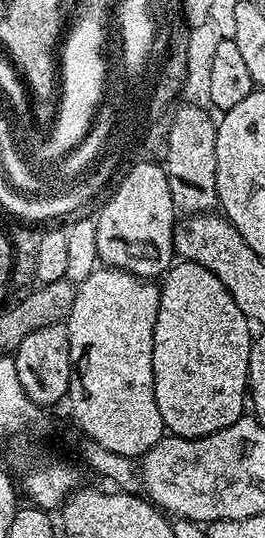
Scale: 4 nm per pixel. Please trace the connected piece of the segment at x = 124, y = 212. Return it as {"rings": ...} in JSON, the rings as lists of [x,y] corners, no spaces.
{"rings":[[[153,161],[130,166],[104,202],[106,206],[96,214],[96,251],[99,262],[111,269],[123,269],[137,277],[161,278],[176,257],[176,210],[165,168]]]}

